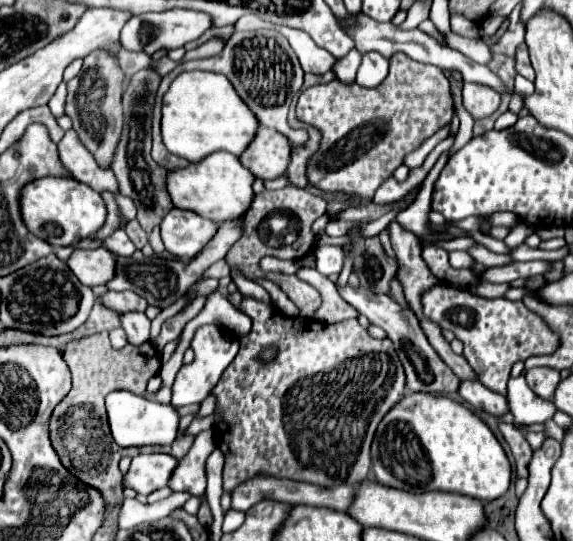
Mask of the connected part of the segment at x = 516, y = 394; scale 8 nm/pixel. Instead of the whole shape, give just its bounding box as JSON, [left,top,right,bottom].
[507,374,557,424]

